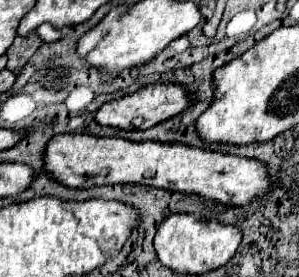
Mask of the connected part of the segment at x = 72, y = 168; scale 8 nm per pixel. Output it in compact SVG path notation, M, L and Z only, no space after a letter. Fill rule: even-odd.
M60 134L46 148L46 170L70 188L90 188L102 184L148 184L156 188L200 194L226 206L248 206L262 192L268 192L270 178L258 160L224 152L204 150L182 142L132 142L126 138L102 138L90 134Z

